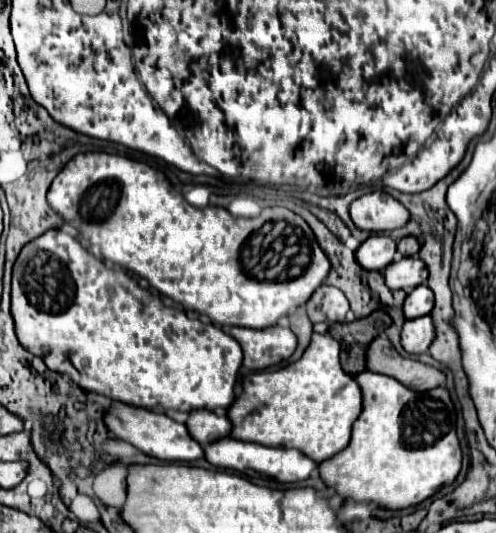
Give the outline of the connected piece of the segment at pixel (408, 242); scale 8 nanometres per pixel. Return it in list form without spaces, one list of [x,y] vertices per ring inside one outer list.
[[[404,237],[404,239],[400,239],[400,243],[398,243],[398,253],[404,255],[404,257],[416,255],[418,249],[420,249],[420,243],[418,243],[416,237]]]

